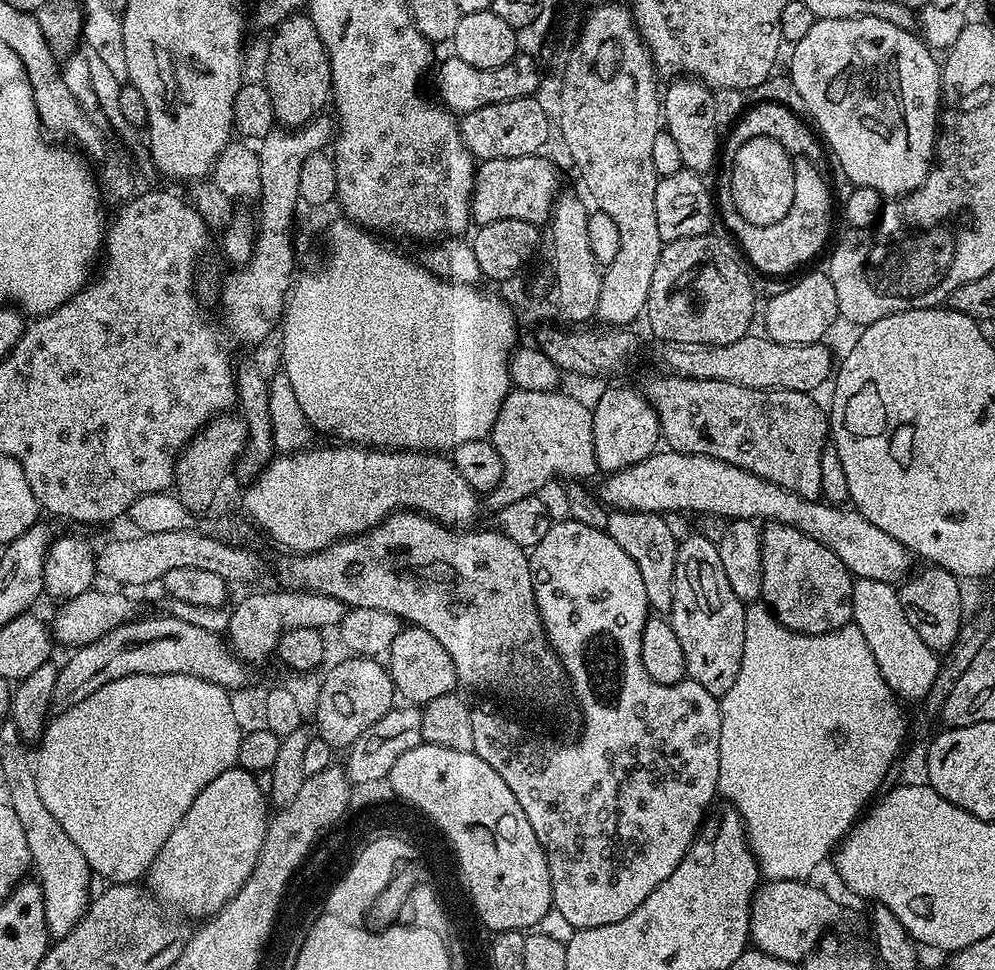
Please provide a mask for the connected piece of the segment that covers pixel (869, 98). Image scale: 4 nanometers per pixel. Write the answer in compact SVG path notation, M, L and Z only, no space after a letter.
M873 16L830 18L829 20L816 20L814 26L810 26L810 31L797 44L791 45L790 51L792 51L792 84L796 87L801 102L804 103L805 109L803 108L803 111L807 113L811 123L818 129L823 143L830 149L835 163L836 160L840 163L845 178L850 182L849 185L878 190L881 196L885 198L904 196L908 192L914 192L918 186L922 186L922 182L928 177L928 171L934 163L938 117L942 111L942 97L940 95L941 65L938 63L932 49L924 43L923 39L915 31L899 28L894 26L894 22L886 22L882 18L874 18Z

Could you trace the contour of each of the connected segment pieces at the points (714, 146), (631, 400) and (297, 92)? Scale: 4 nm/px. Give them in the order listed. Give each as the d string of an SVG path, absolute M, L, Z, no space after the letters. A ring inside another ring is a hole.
M676 78L669 84L672 85L665 87L662 92L663 127L670 134L670 138L678 142L684 167L691 172L708 174L715 166L716 156L718 160L718 153L722 148L722 136L714 122L713 89L695 78Z
M608 388L596 400L596 405L591 405L592 429L594 430L594 458L596 467L601 473L617 472L626 466L634 466L661 447L662 437L658 414L652 409L652 404L643 391L632 388Z
M293 14L276 25L268 44L268 61L264 64L264 89L270 94L270 106L274 106L276 124L285 129L300 128L309 124L325 111L332 94L330 58L314 30L314 22L307 14Z

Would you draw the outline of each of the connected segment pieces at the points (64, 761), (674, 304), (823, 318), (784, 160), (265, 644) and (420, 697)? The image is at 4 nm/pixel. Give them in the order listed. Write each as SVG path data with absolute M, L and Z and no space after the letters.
M162 674L161 676L127 676L121 680L111 680L102 690L94 690L86 702L78 702L78 706L70 706L70 710L57 712L49 719L43 736L38 741L35 749L35 774L39 797L43 805L54 814L55 821L66 830L67 837L71 839L82 850L82 855L93 873L101 876L108 884L136 884L143 881L148 875L148 868L158 858L158 850L166 846L166 838L174 834L174 826L182 822L186 810L194 803L194 798L218 778L218 774L226 774L226 770L237 767L238 746L242 733L237 719L233 715L231 695L229 689L218 686L214 682L199 680L186 674Z
M716 234L667 241L660 249L658 266L654 266L654 278L650 278L650 294L646 305L648 324L660 342L726 346L730 342L738 342L738 338L749 335L751 328L748 327L752 324L756 296L752 293L749 269L741 264L728 253L727 246L716 237Z
M827 271L808 272L801 280L784 288L764 308L764 328L768 339L787 344L818 344L832 328L835 320L841 319L838 297L834 294L834 282Z
M750 138L730 161L732 177L727 187L732 191L732 207L754 226L770 226L786 218L790 202L794 202L794 157L774 138Z
M277 588L278 590L274 592L258 592L256 594L252 594L246 597L244 600L240 601L235 608L231 609L228 617L228 628L226 631L226 640L229 644L229 647L233 651L233 655L236 656L237 659L244 661L245 663L250 664L250 662L260 662L267 658L268 654L273 655L276 651L276 646L279 642L279 638L281 638L283 632L288 632L292 629L298 628L312 628L319 630L321 632L327 631L326 628L332 628L332 630L339 629L340 623L343 620L344 613L346 611L346 605L342 602L338 602L338 598L330 598L329 595L320 595L317 592L306 592L303 589L289 589L289 588Z
M404 626L393 640L386 655L386 667L395 695L412 706L429 704L434 698L442 698L442 694L456 692L458 688L454 661L446 654L442 642L438 642L434 634L415 626Z

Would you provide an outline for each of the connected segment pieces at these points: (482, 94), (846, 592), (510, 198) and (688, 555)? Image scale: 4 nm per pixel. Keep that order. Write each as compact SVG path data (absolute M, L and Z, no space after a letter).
M518 54L510 58L502 66L490 66L479 68L462 62L462 58L456 55L449 55L449 60L444 60L435 69L436 92L439 103L453 114L463 114L482 110L482 106L494 106L498 102L506 102L523 96L535 97L536 87L540 84L540 72L536 69L533 57L528 54Z
M771 522L763 525L760 533L761 542L761 578L762 578L762 600L770 609L777 622L782 626L786 626L790 630L794 630L798 634L826 634L827 632L836 632L842 626L852 623L852 573L846 570L846 566L842 566L842 558L838 558L838 554L834 554L830 550L826 550L826 546L822 546L822 542L814 542L814 538L806 538L806 534L802 534L802 530L794 530L790 526L782 526Z
M544 154L522 158L485 160L476 169L472 187L472 220L477 225L498 222L502 218L518 218L537 226L549 219L552 206L561 195L560 176Z
M695 534L679 541L674 562L674 602L670 623L686 658L687 679L711 696L721 697L734 686L738 666L742 666L742 646L746 642L746 604L730 590L717 543Z

